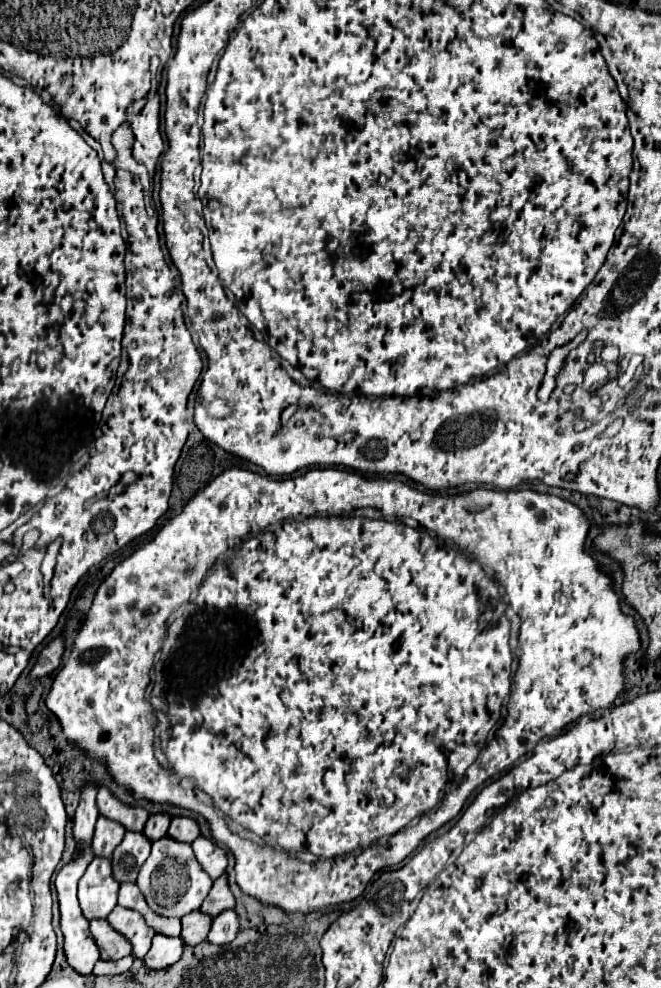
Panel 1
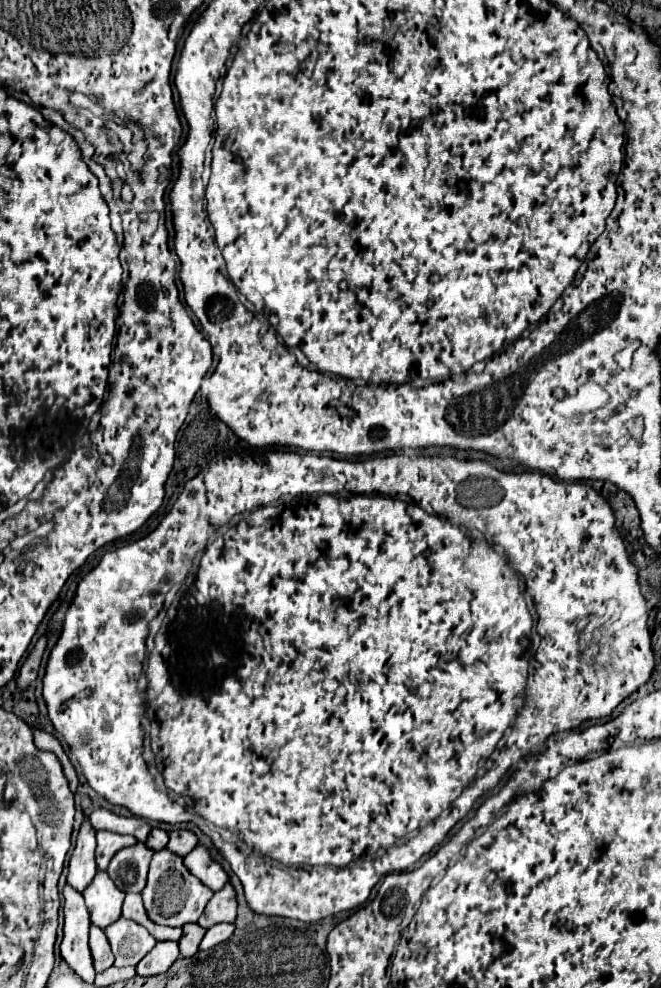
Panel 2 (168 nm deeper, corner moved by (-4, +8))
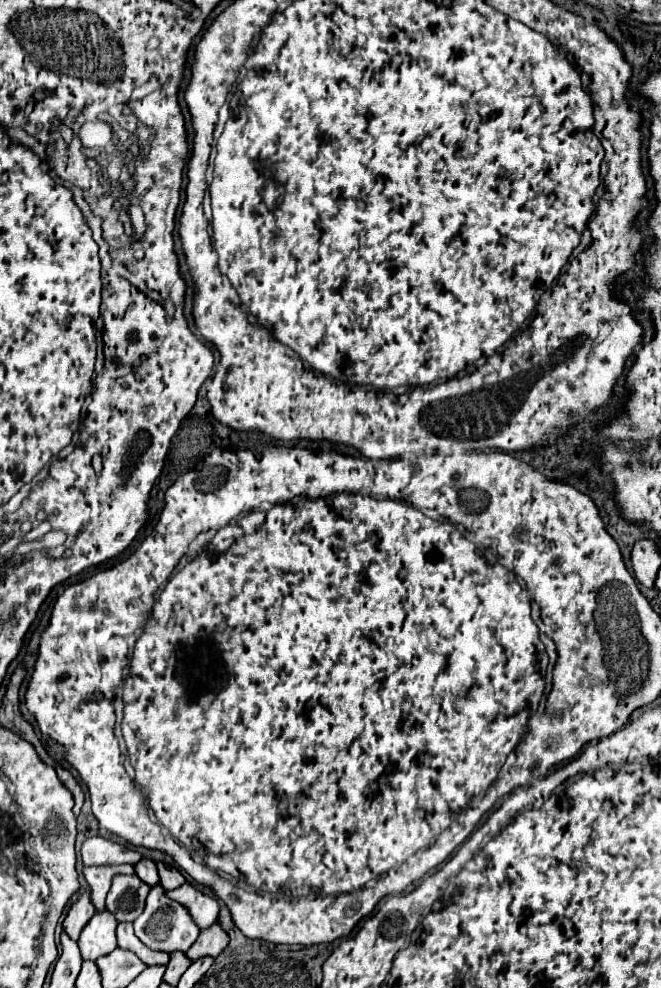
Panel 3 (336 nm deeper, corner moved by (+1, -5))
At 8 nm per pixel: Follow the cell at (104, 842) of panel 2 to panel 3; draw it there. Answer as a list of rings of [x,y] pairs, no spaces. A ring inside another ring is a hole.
[[[98,865],[98,867],[84,867],[82,875],[86,879],[86,883],[92,889],[92,903],[96,909],[104,907],[104,899],[106,899],[106,891],[110,889],[110,879],[118,873],[124,875],[134,875],[134,865]]]

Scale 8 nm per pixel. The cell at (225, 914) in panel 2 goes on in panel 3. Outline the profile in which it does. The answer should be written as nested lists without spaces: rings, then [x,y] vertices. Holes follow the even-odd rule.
[[[214,921],[214,925],[210,925],[208,929],[200,931],[198,939],[194,941],[194,947],[190,947],[190,949],[186,951],[186,955],[188,955],[192,961],[198,959],[198,957],[204,957],[204,955],[216,957],[216,955],[220,955],[220,953],[226,949],[228,939],[230,939],[230,937],[226,935],[226,931],[222,931],[220,921]]]

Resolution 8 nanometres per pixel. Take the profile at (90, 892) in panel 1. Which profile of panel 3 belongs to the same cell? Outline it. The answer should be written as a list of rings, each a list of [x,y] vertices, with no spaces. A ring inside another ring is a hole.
[[[108,909],[96,911],[92,919],[84,925],[80,937],[78,937],[78,947],[82,953],[82,959],[92,959],[96,961],[98,955],[106,955],[116,947],[116,919]]]

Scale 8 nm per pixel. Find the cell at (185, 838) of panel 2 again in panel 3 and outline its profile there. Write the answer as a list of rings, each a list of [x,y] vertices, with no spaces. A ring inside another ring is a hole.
[[[158,861],[156,865],[158,865],[160,883],[162,883],[162,887],[166,887],[166,891],[170,891],[170,889],[174,889],[174,887],[180,887],[180,885],[186,881],[176,867],[168,867],[168,865],[164,865],[162,861]]]

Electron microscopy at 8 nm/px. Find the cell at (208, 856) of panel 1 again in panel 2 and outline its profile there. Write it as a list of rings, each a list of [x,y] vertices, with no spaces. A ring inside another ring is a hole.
[[[195,846],[183,862],[187,870],[191,870],[191,874],[195,874],[195,878],[199,878],[199,882],[209,886],[213,892],[221,890],[227,884],[227,874],[217,862],[211,860],[209,852],[203,846]]]

